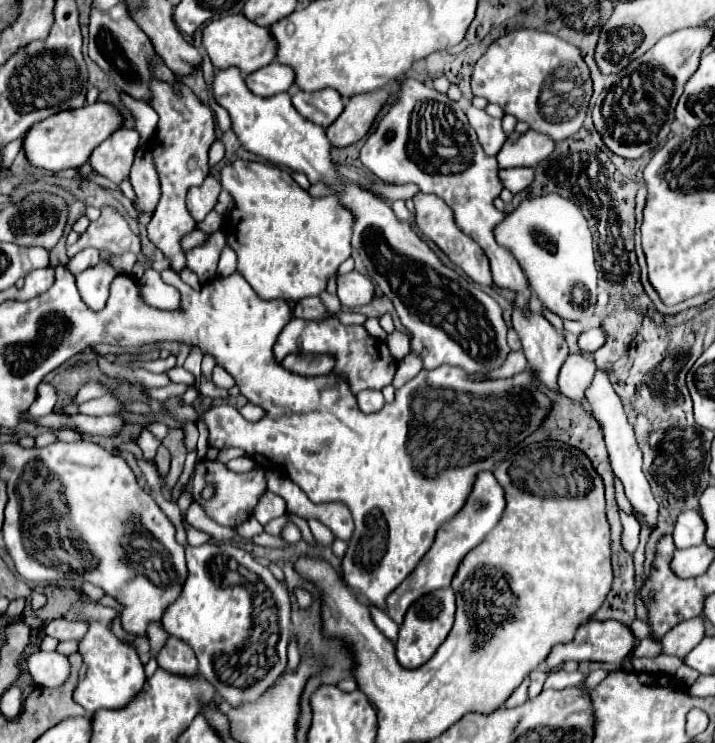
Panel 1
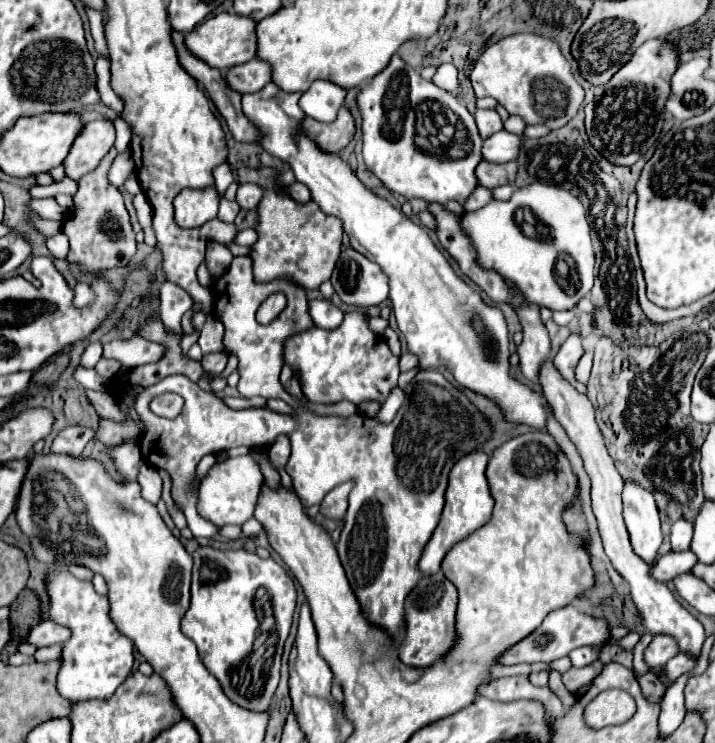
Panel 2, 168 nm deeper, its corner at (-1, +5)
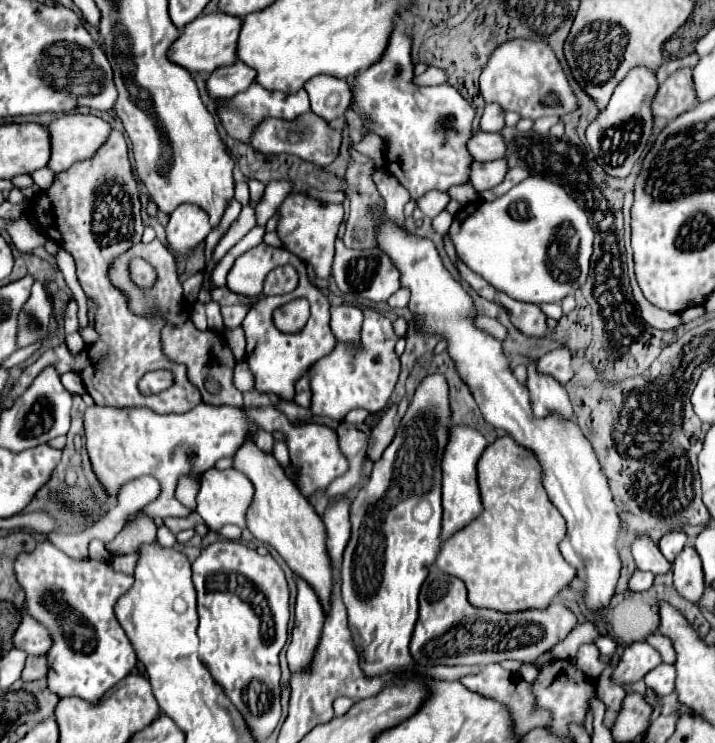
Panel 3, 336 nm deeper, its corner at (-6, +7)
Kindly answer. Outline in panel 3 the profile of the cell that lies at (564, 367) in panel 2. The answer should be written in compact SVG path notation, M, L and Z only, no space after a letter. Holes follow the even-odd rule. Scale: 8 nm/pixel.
M559 347L537 361L537 371L543 375L551 375L553 379L561 381L561 385L565 385L573 377L571 357L573 353L567 347Z

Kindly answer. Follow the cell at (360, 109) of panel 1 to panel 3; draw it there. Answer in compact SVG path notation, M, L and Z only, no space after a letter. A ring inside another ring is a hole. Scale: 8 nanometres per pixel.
M305 113L295 121L281 121L281 119L267 119L263 121L257 131L253 133L251 147L263 153L293 153L299 155L303 161L311 161L317 167L327 167L339 153L341 145L341 131L329 127L321 117L315 113Z

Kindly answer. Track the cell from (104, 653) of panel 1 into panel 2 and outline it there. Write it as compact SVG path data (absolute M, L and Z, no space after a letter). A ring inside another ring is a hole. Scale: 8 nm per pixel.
M54 567L48 573L48 595L52 601L50 619L72 629L72 637L62 649L64 665L58 671L58 693L74 703L112 697L120 683L124 683L124 679L132 673L134 645L112 623L108 597L98 595L92 581L76 579L62 567Z

